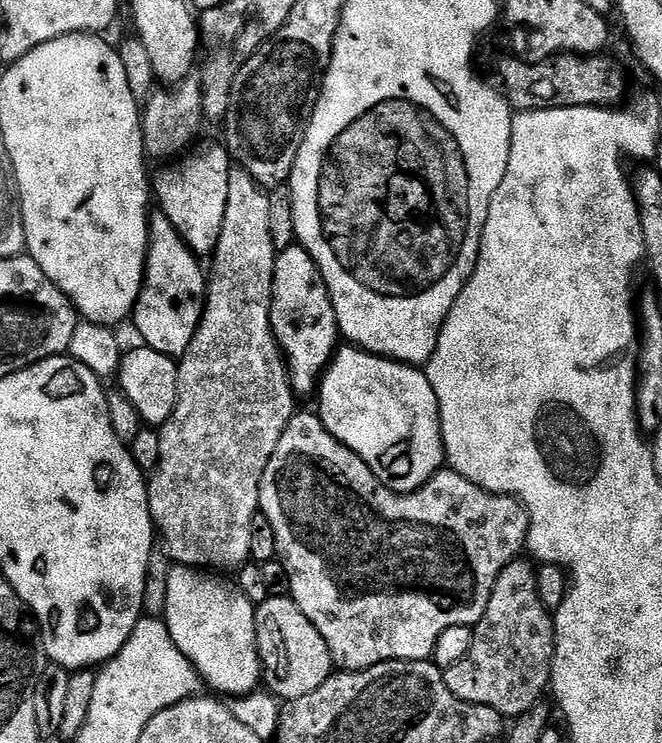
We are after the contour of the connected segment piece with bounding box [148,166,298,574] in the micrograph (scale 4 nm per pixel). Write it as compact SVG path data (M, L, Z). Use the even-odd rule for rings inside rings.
M233 166L230 170L230 194L226 194L226 218L222 218L222 234L218 238L218 246L214 253L214 259L211 261L211 263L213 262L212 268L210 264L210 271L207 273L208 296L204 299L204 313L186 354L179 357L178 398L174 406L174 414L170 414L170 418L165 424L159 425L161 457L158 458L156 469L148 480L148 505L155 531L158 533L159 539L160 536L164 539L163 551L168 553L169 561L184 564L188 568L232 574L252 560L250 526L260 507L262 474L274 454L274 449L278 447L278 438L282 438L290 418L298 411L298 405L296 405L298 400L292 391L292 383L288 380L288 366L284 363L284 353L280 351L280 343L272 333L272 287L274 286L274 266L277 255L278 249L274 246L274 238L270 238L270 198L268 192L260 187L260 183L248 173L247 168Z

